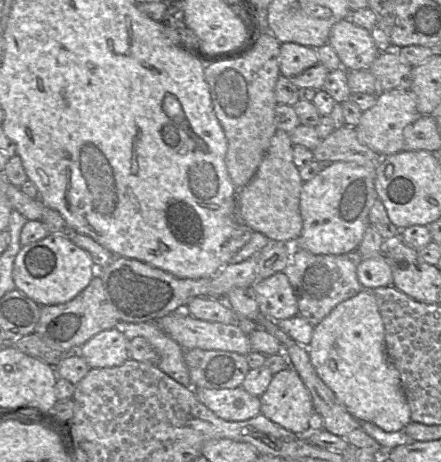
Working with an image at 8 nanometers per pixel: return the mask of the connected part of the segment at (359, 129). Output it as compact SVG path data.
M391 90L379 92L373 107L362 112L359 124L355 127L360 143L381 156L388 156L403 151L404 129L420 116L416 100L410 91Z

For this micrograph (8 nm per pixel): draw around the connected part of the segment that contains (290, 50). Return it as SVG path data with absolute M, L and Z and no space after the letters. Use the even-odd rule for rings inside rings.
M281 43L279 53L280 75L291 78L318 63L316 49L296 43Z

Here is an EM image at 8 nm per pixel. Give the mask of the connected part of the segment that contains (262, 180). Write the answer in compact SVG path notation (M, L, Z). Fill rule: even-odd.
M277 129L254 177L237 192L238 216L252 231L263 234L272 242L292 244L300 236L302 230L299 203L304 182L299 176L299 169L293 163L292 148L289 133Z

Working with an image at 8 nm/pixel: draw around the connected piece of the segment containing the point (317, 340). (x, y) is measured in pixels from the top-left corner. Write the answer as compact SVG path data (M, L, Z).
M364 289L339 303L314 326L307 352L318 376L355 419L397 432L411 423L410 407L400 374L386 351L385 328L373 290Z

